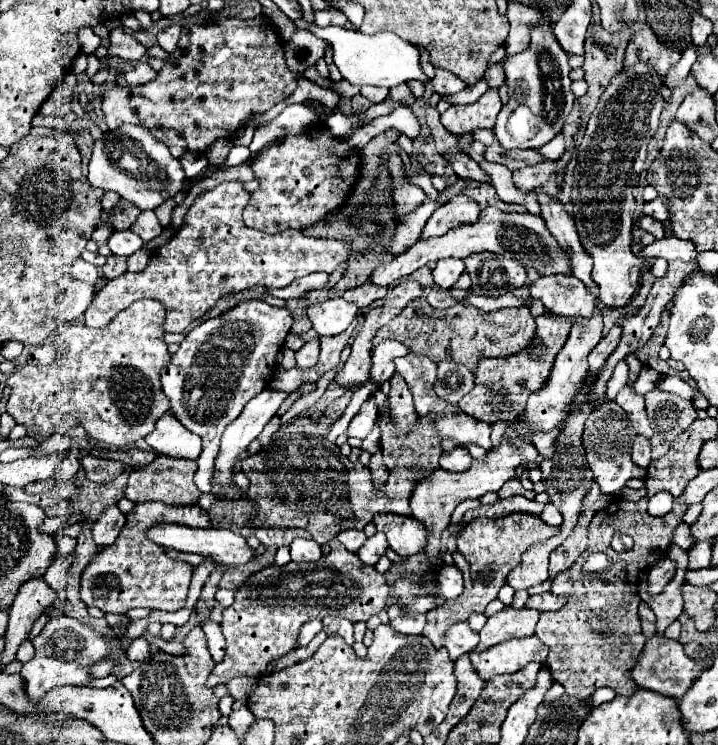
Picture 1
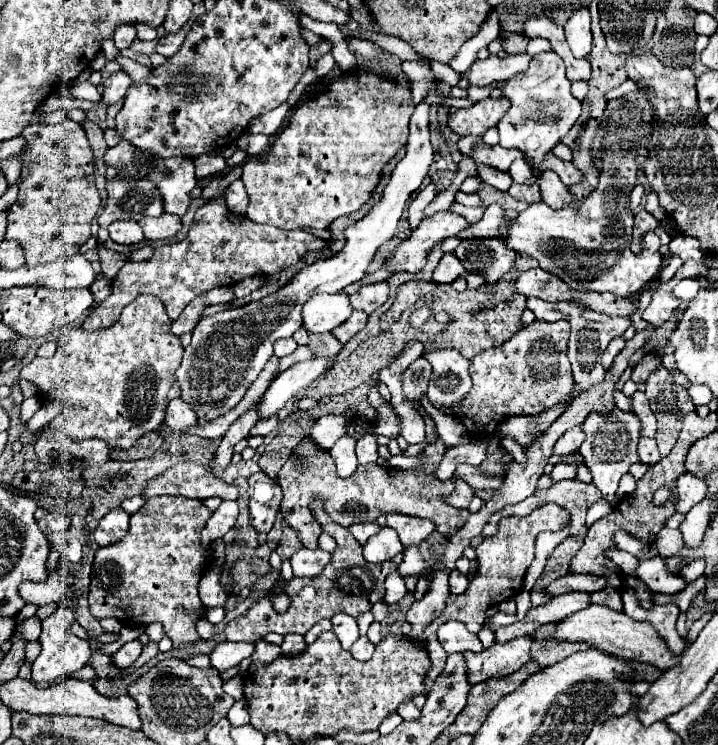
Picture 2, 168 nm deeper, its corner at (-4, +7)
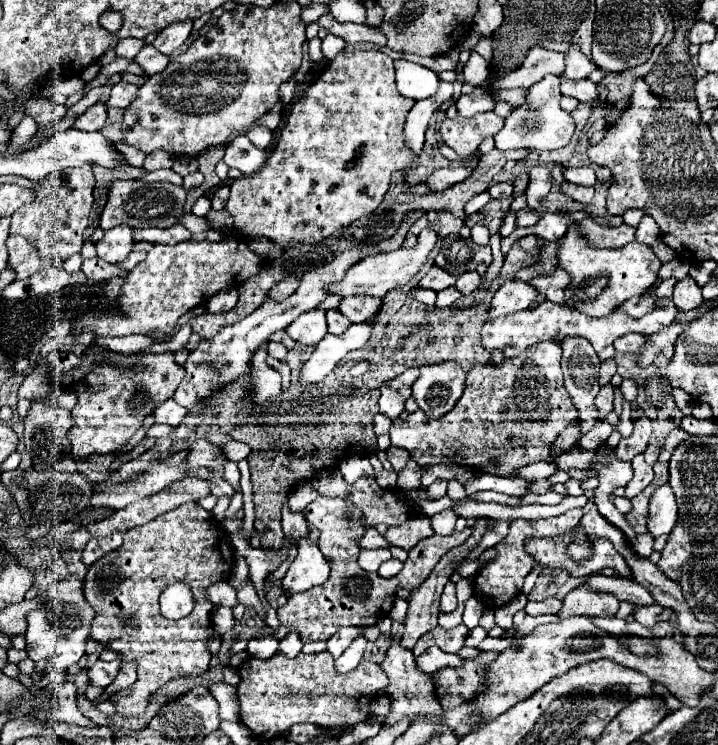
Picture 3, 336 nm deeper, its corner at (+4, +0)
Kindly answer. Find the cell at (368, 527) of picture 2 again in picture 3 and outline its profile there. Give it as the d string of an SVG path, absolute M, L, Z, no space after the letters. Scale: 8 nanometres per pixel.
M366 528L362 538L358 540L358 548L362 548L362 550L364 548L384 548L384 546L388 546L388 542L382 534L376 532L376 528Z

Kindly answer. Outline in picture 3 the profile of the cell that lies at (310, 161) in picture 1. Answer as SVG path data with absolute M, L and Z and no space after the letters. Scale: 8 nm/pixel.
M342 50L316 84L312 84L290 108L286 124L280 130L278 142L264 168L252 176L240 176L232 182L226 210L234 218L234 228L244 236L264 236L278 244L314 244L334 234L338 228L346 228L354 220L374 212L388 190L390 174L404 170L410 162L402 140L402 128L412 106L414 100L396 90L394 62L388 54L376 50L344 54Z

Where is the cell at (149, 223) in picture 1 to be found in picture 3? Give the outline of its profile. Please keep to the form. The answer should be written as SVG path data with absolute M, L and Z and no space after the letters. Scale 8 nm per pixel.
M174 224L172 228L148 228L148 230L136 228L136 230L132 230L132 236L134 236L134 242L146 240L150 244L168 244L168 246L174 246L178 242L188 240L192 234L182 224Z

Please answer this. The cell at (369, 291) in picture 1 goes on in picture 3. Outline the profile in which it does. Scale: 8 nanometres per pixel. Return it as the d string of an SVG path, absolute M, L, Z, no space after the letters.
M348 296L340 302L340 312L354 324L362 324L372 320L376 312L380 310L382 298L378 296Z

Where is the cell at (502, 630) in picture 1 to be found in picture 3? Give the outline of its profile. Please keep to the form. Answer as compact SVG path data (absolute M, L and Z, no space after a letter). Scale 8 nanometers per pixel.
M576 588L564 596L562 608L556 616L558 618L568 618L568 616L608 618L618 612L618 604L620 602L614 596L592 592L586 588Z

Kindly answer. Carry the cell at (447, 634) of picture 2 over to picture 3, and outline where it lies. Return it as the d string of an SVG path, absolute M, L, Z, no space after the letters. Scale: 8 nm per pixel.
M430 646L420 658L416 658L416 662L420 664L422 672L434 674L434 672L438 672L440 668L446 668L446 666L460 666L460 664L464 664L464 658L458 656L458 654L444 652L444 650L440 650L438 646Z

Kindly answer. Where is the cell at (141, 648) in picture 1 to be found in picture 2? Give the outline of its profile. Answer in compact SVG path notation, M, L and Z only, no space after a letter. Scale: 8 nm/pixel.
M130 641L130 643L122 645L122 647L112 655L112 665L116 665L118 669L126 669L126 667L130 667L130 665L136 661L136 657L138 657L140 653L142 653L140 641Z

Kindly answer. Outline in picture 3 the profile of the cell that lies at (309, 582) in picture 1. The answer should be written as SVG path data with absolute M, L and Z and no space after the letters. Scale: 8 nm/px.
M318 496L314 502L310 502L304 508L304 518L310 526L318 528L318 532L320 532L318 546L323 556L326 556L326 560L330 560L330 578L324 584L314 586L306 592L292 594L288 598L286 606L278 608L280 626L274 630L276 640L282 640L288 632L300 634L302 642L326 640L334 632L338 632L340 626L372 626L372 624L380 622L390 612L398 588L404 588L404 590L418 588L428 578L428 574L432 572L432 568L436 566L440 556L444 556L448 550L452 550L456 546L462 546L464 540L472 534L470 528L464 528L462 532L452 532L448 536L426 538L426 542L422 542L422 550L416 550L414 564L404 564L404 570L400 574L380 580L380 576L376 572L364 572L358 568L358 562L356 562L356 556L360 552L356 548L356 540L364 532L364 526L358 524L356 506L352 506L340 498Z

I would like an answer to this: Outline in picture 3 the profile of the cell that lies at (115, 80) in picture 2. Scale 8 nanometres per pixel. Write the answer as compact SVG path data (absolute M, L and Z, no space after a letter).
M96 102L74 122L74 128L82 128L86 132L100 130L106 122L106 110L108 110L108 106L104 102Z

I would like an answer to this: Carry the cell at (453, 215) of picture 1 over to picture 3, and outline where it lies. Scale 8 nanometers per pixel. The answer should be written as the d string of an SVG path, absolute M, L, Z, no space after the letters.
M424 228L418 234L418 244L414 248L404 248L400 246L394 252L386 252L386 254L372 254L372 256L364 256L360 262L356 262L352 268L348 268L344 280L340 284L336 284L336 288L332 288L334 294L340 296L354 296L354 294L368 294L368 296L384 296L388 290L394 288L402 288L406 286L424 266L424 262L428 260L428 254L432 252L432 248L438 242L438 232L434 232L432 228Z

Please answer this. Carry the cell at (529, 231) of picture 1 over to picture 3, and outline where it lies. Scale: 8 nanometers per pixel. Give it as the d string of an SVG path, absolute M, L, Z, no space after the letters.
M574 220L568 222L566 234L556 240L556 246L558 246L558 252L556 252L558 266L570 274L570 286L564 290L566 302L568 302L568 306L574 306L576 310L584 312L586 316L596 316L596 318L608 316L624 300L632 298L634 294L644 294L658 278L660 260L658 260L658 256L654 254L650 246L634 241L632 244L624 246L624 248L602 248L602 250L600 248L592 248L588 238L580 232L578 222L574 222Z

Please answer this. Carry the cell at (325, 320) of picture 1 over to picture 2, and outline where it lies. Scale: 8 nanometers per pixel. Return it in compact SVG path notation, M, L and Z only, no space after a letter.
M344 293L312 295L302 309L302 327L310 333L326 333L342 325L352 313L352 305Z

